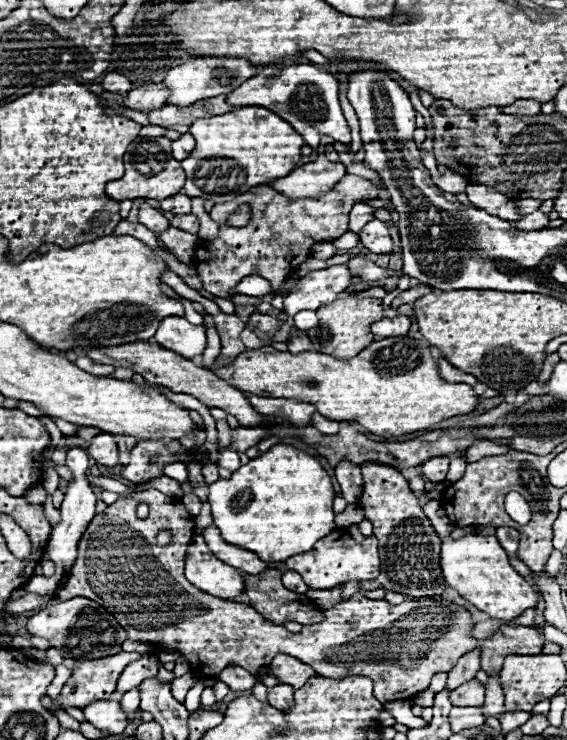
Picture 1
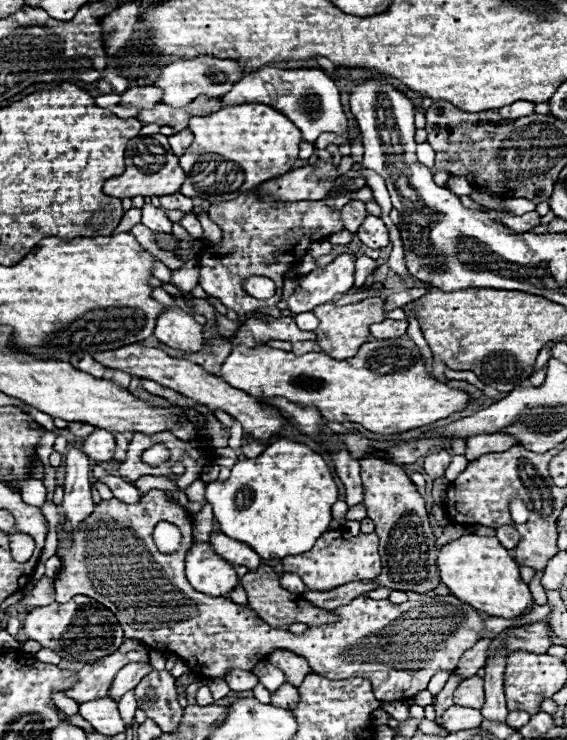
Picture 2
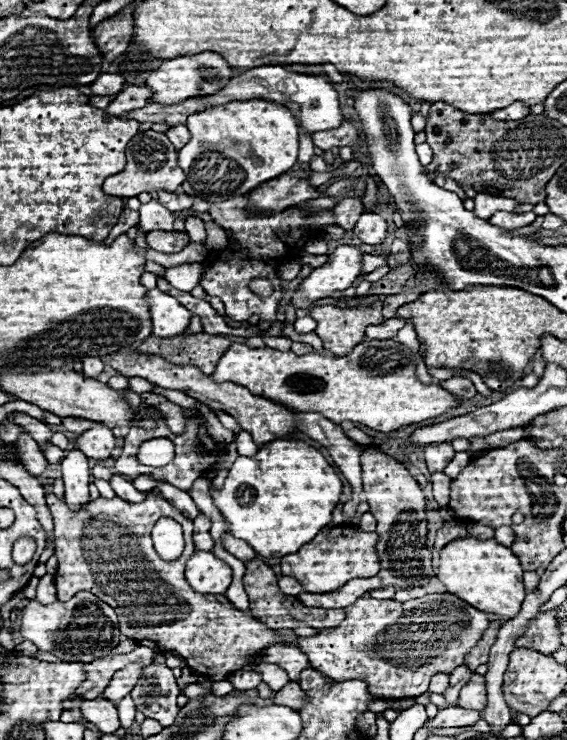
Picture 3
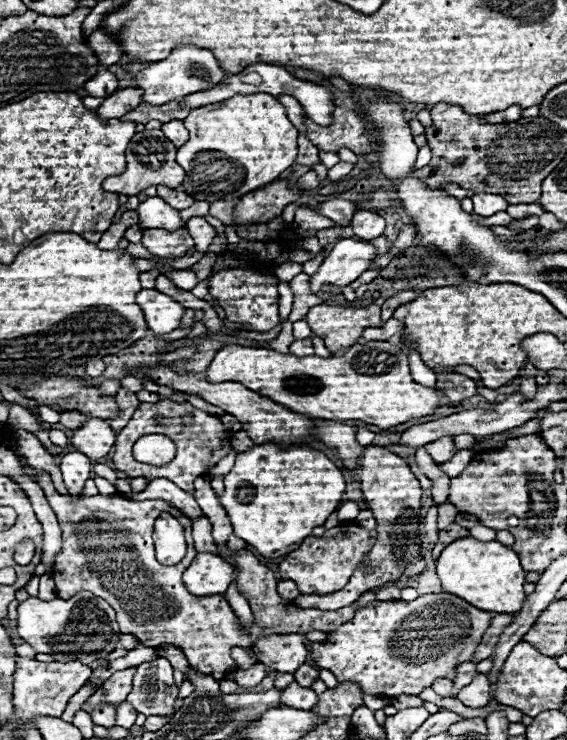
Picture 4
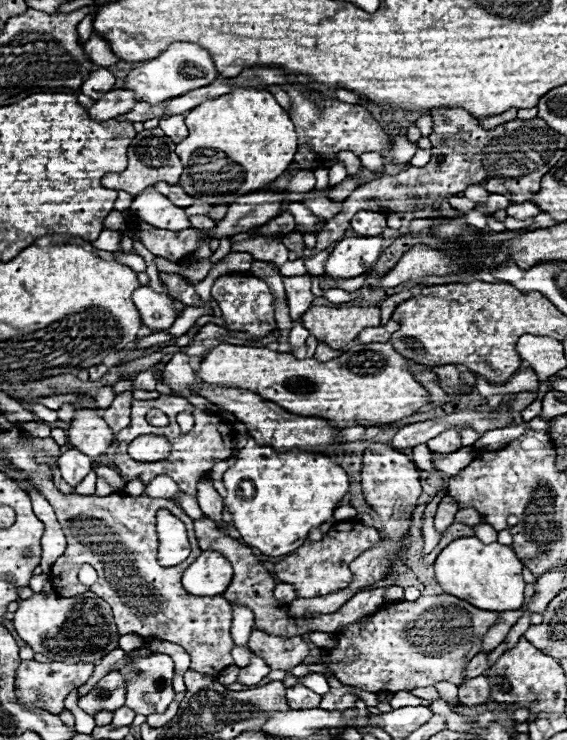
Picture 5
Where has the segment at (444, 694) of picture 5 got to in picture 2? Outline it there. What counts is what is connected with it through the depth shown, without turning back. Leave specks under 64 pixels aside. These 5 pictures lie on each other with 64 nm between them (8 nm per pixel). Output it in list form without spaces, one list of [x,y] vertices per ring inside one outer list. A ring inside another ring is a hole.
[[[438,672],[436,676],[432,676],[432,680],[428,684],[428,690],[436,696],[444,688],[444,684],[448,682],[448,676],[450,676],[450,672]]]

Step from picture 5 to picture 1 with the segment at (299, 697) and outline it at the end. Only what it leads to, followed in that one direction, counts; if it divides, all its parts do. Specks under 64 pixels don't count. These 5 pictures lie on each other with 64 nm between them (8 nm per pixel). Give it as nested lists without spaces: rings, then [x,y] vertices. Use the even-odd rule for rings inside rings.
[[[276,684],[274,688],[268,688],[268,702],[274,708],[286,710],[294,704],[294,690],[288,684]]]

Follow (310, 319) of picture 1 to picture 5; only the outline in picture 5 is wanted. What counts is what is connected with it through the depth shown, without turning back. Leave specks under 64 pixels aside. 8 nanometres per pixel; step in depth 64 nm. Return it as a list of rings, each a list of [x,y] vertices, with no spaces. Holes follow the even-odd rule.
[[[294,322],[294,328],[292,328],[292,332],[290,332],[290,348],[302,346],[308,336],[310,336],[310,332],[308,332],[300,322]]]

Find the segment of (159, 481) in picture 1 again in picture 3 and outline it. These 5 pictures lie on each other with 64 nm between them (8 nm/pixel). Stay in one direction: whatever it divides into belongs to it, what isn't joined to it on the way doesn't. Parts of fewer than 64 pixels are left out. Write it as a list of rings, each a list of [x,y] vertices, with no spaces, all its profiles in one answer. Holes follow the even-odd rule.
[[[138,476],[132,484],[134,484],[140,492],[150,492],[150,490],[154,490],[160,482],[158,482],[158,480],[152,480],[152,476]]]

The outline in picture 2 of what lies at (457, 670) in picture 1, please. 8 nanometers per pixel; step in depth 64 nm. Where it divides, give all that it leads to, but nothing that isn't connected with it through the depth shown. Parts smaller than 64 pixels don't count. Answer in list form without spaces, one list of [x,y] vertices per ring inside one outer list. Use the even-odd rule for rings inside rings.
[[[490,638],[478,640],[474,644],[474,648],[470,648],[468,652],[462,654],[460,664],[456,666],[456,670],[452,674],[460,676],[462,680],[466,680],[468,676],[476,676],[476,672],[480,668],[484,668],[484,664],[486,664],[486,650],[488,650],[488,646],[490,646]]]

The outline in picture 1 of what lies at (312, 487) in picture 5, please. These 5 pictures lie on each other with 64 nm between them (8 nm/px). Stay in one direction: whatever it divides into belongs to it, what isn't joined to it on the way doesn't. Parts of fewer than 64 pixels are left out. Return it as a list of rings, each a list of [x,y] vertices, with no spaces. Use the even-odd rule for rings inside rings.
[[[286,444],[274,446],[270,452],[250,460],[232,474],[230,480],[218,480],[210,484],[208,502],[212,506],[214,524],[220,528],[222,540],[232,546],[254,552],[264,562],[284,562],[290,556],[308,552],[320,538],[336,530],[336,514],[332,510],[334,490],[330,476],[320,462],[302,450]]]

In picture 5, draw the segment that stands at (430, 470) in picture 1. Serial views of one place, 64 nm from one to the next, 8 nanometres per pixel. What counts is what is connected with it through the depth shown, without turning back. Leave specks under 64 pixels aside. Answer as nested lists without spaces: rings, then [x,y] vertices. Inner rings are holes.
[[[450,428],[450,430],[442,432],[440,436],[436,436],[434,440],[428,440],[426,446],[430,448],[430,452],[440,454],[440,456],[452,454],[452,452],[456,452],[460,448],[460,430]]]

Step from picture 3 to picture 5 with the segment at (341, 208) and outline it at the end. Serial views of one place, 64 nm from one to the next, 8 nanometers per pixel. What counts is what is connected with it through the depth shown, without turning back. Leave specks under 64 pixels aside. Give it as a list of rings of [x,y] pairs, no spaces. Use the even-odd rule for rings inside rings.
[[[312,198],[312,200],[306,200],[304,204],[312,210],[312,214],[326,218],[326,220],[340,214],[340,208],[342,208],[342,202],[334,202],[334,200],[328,200],[328,198]]]

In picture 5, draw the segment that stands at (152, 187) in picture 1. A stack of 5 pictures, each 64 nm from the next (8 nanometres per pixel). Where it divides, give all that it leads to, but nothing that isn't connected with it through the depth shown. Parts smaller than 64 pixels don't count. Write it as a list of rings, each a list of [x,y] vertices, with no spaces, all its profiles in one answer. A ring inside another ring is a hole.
[[[154,128],[152,140],[132,140],[132,144],[128,146],[128,168],[120,174],[106,174],[102,178],[102,186],[110,188],[110,190],[124,190],[134,196],[140,194],[144,188],[154,186],[156,182],[168,182],[168,184],[176,186],[180,182],[184,166],[180,164],[178,156],[174,154],[174,148],[176,148],[176,144],[160,128]]]

